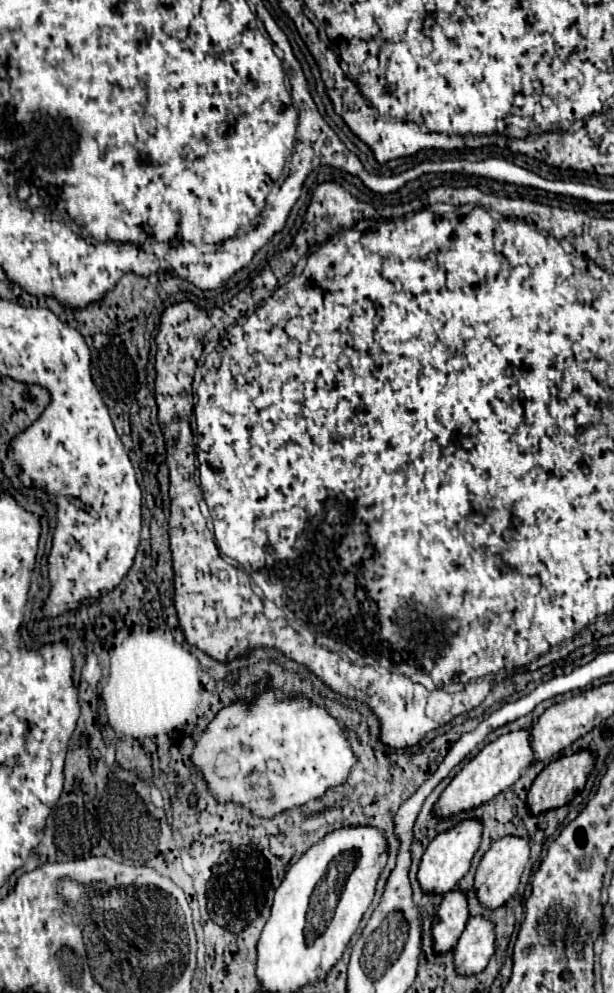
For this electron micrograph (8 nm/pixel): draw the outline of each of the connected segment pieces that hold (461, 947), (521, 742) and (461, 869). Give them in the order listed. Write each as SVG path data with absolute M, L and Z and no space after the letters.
M470 916L456 948L454 964L460 974L478 974L494 954L494 922L484 916Z
M532 726L508 732L504 736L498 736L494 742L486 744L478 756L474 756L464 768L454 776L454 780L448 784L448 788L442 792L440 800L436 802L436 814L442 818L454 816L462 810L480 806L488 800L492 800L496 794L512 786L524 768L532 766L536 760L532 750Z
M468 818L462 820L460 824L456 824L454 828L440 832L426 848L422 862L420 862L420 870L418 870L418 882L426 892L432 894L446 894L448 890L454 890L456 884L460 882L460 878L470 870L470 862L472 856L476 854L480 842L482 842L482 822L478 818Z

